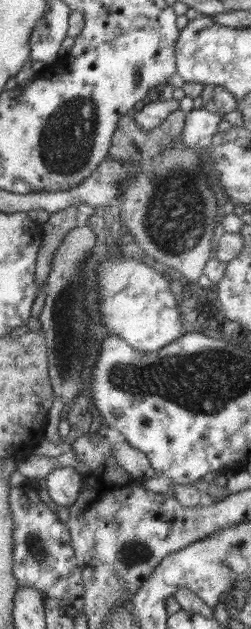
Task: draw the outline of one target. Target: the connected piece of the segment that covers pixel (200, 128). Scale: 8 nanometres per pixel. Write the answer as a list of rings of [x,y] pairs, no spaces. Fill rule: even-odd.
[[[192,109],[186,112],[185,125],[179,134],[179,140],[185,146],[199,146],[207,143],[211,136],[218,132],[218,124],[222,122],[222,114],[214,114],[204,109]]]

